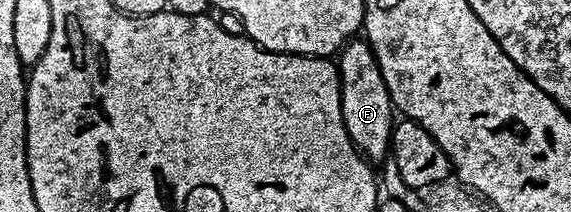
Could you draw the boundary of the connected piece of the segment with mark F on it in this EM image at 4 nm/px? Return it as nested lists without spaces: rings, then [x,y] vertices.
[[[355,37],[338,52],[336,66],[338,68],[338,79],[342,82],[340,109],[344,117],[344,129],[348,129],[348,137],[353,141],[357,151],[362,154],[363,159],[374,165],[381,164],[390,154],[390,138],[396,122],[396,112],[394,102],[390,100],[388,85],[384,85],[384,77],[380,73],[380,65],[365,38]]]

